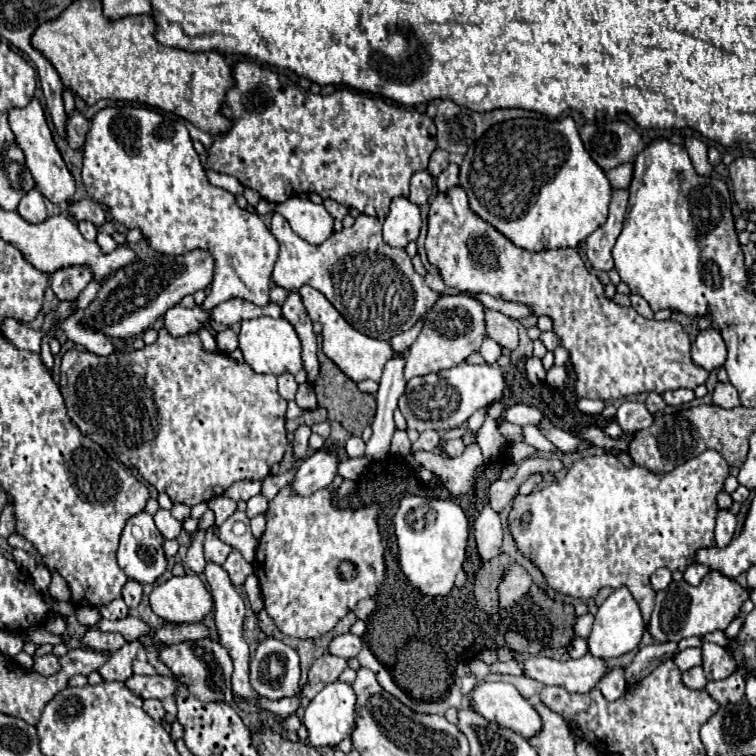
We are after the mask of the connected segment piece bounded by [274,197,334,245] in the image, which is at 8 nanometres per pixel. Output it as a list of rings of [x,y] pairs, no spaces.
[[[292,197],[284,203],[274,205],[274,211],[284,215],[294,229],[296,235],[300,235],[308,243],[322,243],[326,241],[334,231],[332,231],[332,217],[324,209],[324,205],[312,203],[312,201],[302,201],[300,197]]]

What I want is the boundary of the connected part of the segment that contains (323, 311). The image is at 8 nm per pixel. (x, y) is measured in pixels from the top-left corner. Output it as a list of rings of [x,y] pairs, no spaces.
[[[302,285],[300,287],[300,297],[304,301],[304,307],[310,315],[312,321],[318,321],[322,323],[324,331],[322,331],[322,349],[324,349],[324,355],[328,359],[332,359],[354,383],[360,383],[364,379],[374,379],[374,381],[380,381],[382,377],[382,371],[384,371],[384,365],[394,359],[394,357],[400,357],[400,353],[396,353],[392,349],[392,345],[388,341],[378,341],[378,339],[372,339],[372,337],[366,337],[362,333],[358,333],[336,309],[334,305],[314,287],[310,285]]]

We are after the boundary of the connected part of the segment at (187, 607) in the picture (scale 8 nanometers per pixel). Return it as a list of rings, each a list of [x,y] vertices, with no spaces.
[[[198,575],[172,577],[150,593],[152,611],[170,623],[198,623],[212,609],[212,597]]]

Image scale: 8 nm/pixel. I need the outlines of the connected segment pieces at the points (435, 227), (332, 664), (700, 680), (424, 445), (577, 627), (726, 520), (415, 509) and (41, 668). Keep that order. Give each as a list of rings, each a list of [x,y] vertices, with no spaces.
[[[456,185],[446,193],[438,193],[428,211],[428,235],[426,235],[426,253],[428,261],[438,267],[444,285],[450,291],[466,293],[488,293],[496,299],[520,303],[532,309],[534,315],[546,315],[552,319],[554,333],[560,339],[560,345],[568,349],[570,361],[578,375],[576,393],[586,399],[600,401],[618,401],[622,397],[640,395],[640,393],[666,393],[676,389],[696,389],[708,381],[708,371],[696,365],[690,357],[692,341],[688,333],[676,321],[656,321],[646,319],[636,313],[634,307],[622,307],[604,295],[602,281],[592,275],[580,253],[576,249],[556,249],[556,251],[526,251],[516,247],[506,235],[496,227],[476,215],[468,205],[468,195],[464,187]]]
[[[324,653],[322,657],[318,657],[312,667],[310,667],[310,673],[308,673],[308,683],[304,685],[304,689],[300,691],[302,697],[306,699],[312,699],[316,697],[316,693],[328,685],[328,683],[334,683],[338,681],[340,673],[348,667],[348,661],[342,659],[342,657],[336,657],[336,655],[330,655],[330,653]]]
[[[692,667],[692,669],[684,671],[682,673],[682,681],[690,689],[704,689],[706,687],[706,677],[704,677],[702,667]]]
[[[424,431],[420,433],[420,439],[416,443],[412,443],[412,449],[424,449],[424,451],[432,451],[434,447],[438,447],[442,441],[438,431]]]
[[[588,613],[588,615],[582,615],[582,617],[578,617],[576,619],[576,623],[574,623],[574,635],[576,637],[588,637],[588,633],[592,631],[592,623],[594,623],[594,617]]]
[[[720,511],[718,519],[716,519],[716,545],[724,547],[728,545],[728,541],[734,537],[738,519],[732,511]]]
[[[406,495],[394,515],[394,529],[400,549],[400,567],[404,575],[420,589],[420,593],[448,595],[454,587],[456,573],[466,559],[466,545],[470,525],[466,511],[448,499],[428,499],[418,495]]]
[[[34,655],[34,671],[38,671],[38,673],[42,673],[42,675],[52,675],[52,673],[56,673],[60,669],[60,665],[58,665],[58,659],[56,659],[56,655]]]

